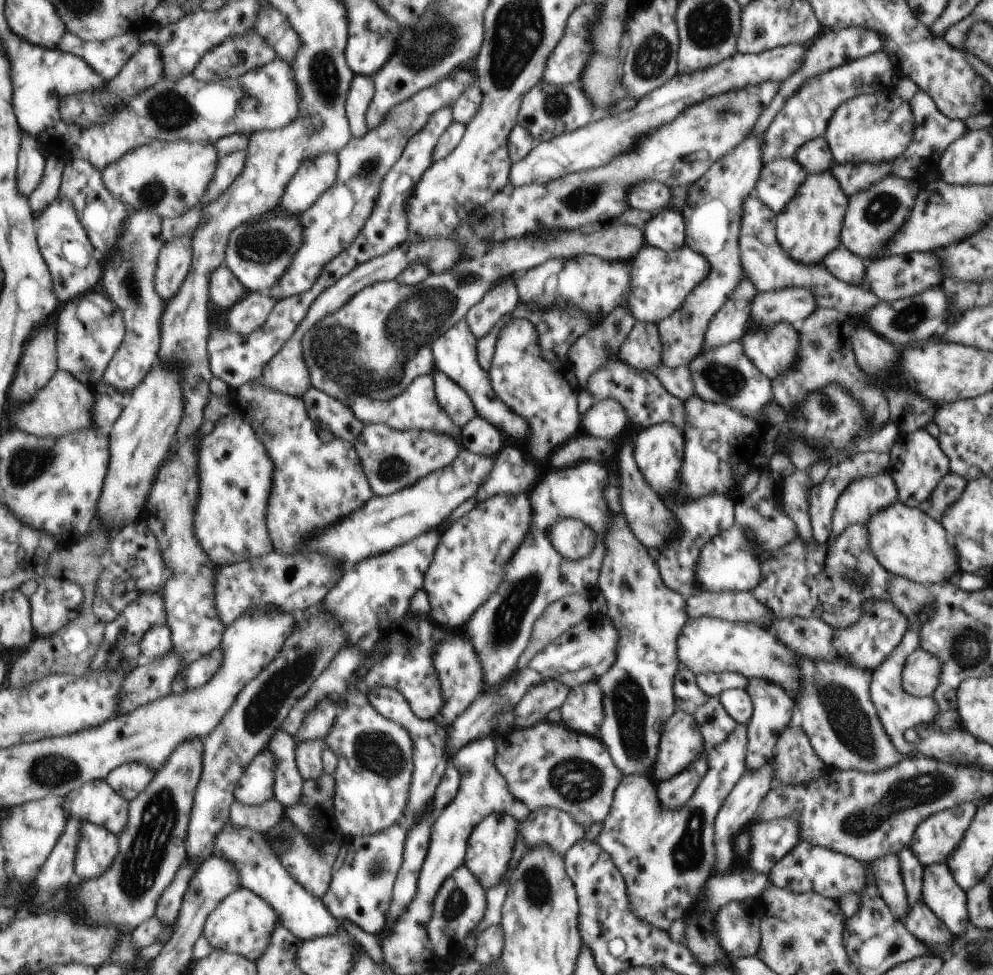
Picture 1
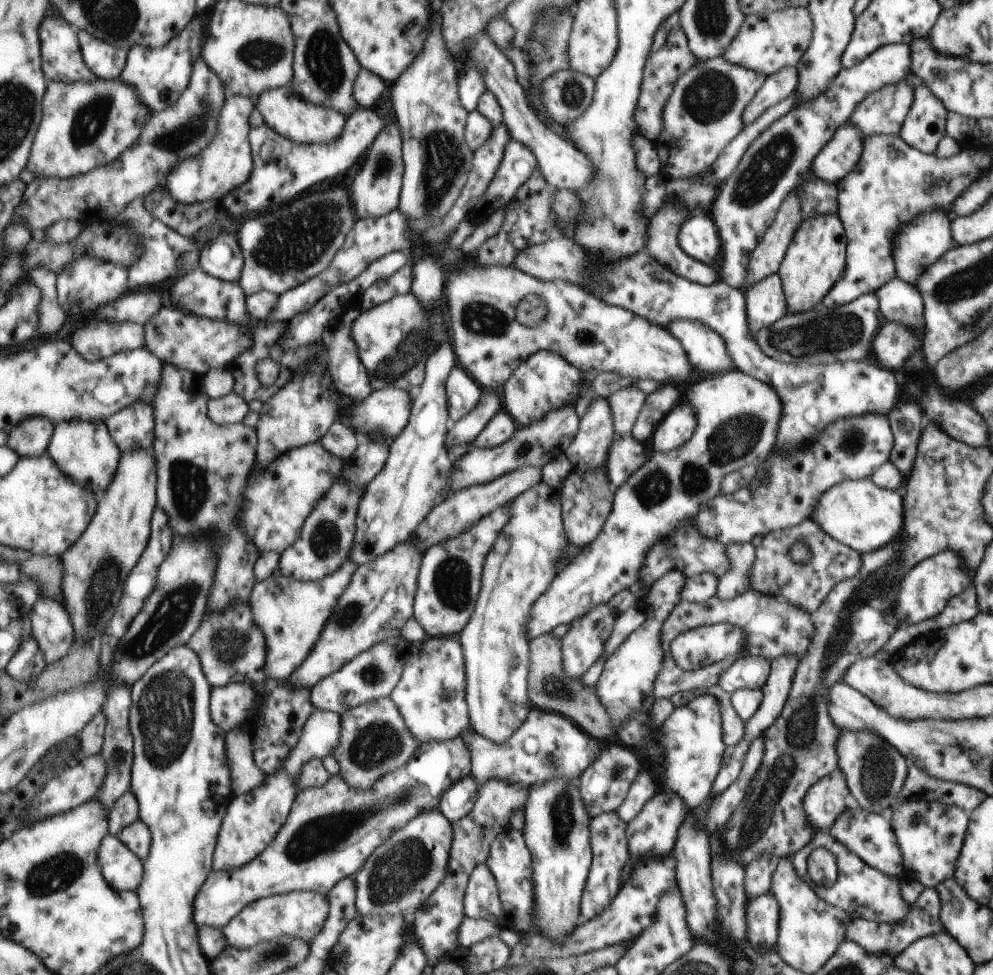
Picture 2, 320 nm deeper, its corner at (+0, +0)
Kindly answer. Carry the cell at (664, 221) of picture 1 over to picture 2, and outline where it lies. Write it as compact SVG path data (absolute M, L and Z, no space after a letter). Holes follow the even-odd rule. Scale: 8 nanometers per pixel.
M707 212L689 214L677 234L678 246L694 260L713 265L722 250L721 236Z

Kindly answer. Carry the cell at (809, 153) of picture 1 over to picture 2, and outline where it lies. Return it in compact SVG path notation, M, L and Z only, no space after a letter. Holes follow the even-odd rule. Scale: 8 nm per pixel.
M847 120L821 147L810 165L810 171L818 179L835 185L861 160L863 144L861 131Z

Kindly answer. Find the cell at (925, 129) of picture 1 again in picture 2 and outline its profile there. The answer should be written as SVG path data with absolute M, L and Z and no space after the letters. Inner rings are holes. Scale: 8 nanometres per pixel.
M919 85L914 88L914 102L898 135L923 154L931 154L946 134L946 114L943 103L927 87Z

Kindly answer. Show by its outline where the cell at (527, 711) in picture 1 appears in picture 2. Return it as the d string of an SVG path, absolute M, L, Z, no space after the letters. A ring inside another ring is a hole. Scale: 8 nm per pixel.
M606 604L595 606L590 612L575 618L568 625L567 633L561 639L562 671L569 679L580 678L587 669L598 660L602 654L604 643L607 640L616 613L609 611Z

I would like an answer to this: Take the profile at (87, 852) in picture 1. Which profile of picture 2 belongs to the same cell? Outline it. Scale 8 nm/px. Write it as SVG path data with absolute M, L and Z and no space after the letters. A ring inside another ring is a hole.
M107 834L99 848L99 866L114 890L137 892L143 883L144 864L115 834Z

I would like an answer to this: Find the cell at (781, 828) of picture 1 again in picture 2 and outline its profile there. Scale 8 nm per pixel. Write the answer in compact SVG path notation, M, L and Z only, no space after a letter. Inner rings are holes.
M838 768L830 777L823 777L810 786L809 792L803 797L803 810L815 832L829 830L850 802L849 794L845 777Z

